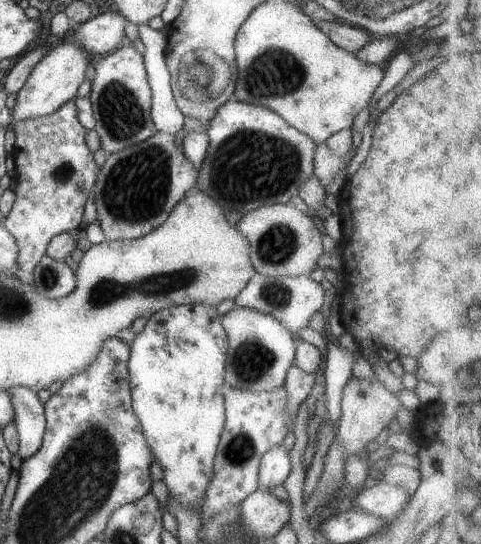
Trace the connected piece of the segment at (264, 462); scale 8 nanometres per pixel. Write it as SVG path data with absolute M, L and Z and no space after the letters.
M282 443L276 444L260 458L257 489L271 493L276 485L288 477L289 471L288 454Z

